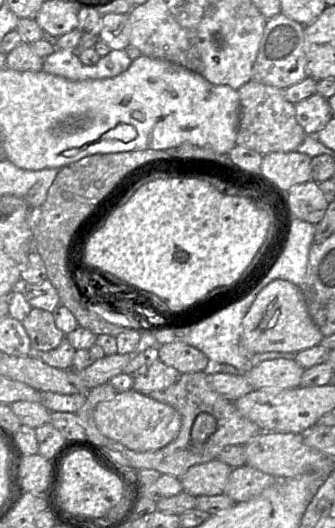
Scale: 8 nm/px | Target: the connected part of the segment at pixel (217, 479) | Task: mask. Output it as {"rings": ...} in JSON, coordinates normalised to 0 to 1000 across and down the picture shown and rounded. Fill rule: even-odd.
{"rings":[[[654,869],[576,881],[537,905],[546,930],[579,941],[657,938],[669,934],[693,888]]]}

